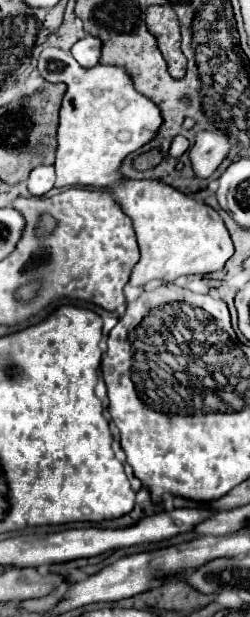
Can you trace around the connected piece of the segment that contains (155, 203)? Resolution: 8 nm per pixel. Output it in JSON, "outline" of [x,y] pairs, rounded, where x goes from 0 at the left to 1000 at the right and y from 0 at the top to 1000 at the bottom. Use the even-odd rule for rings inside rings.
{"outline":[[[512,290],[480,297],[448,316],[528,352],[552,384],[560,426],[544,426],[528,439],[528,462],[584,462],[608,452],[696,455],[720,446],[856,442],[880,439],[936,410],[928,387],[872,342],[664,297]]]}

